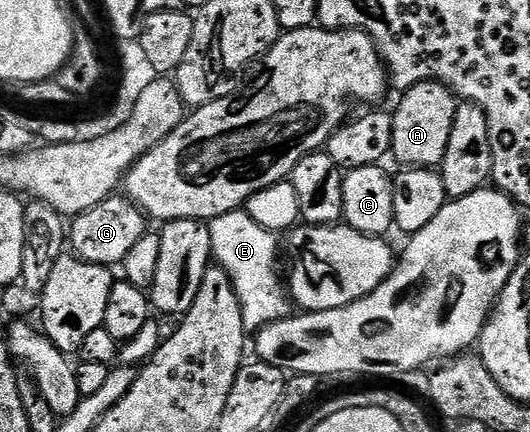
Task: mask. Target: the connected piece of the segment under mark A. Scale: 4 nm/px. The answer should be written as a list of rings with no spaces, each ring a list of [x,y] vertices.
[[[419,83],[399,96],[400,104],[391,112],[394,125],[391,154],[405,168],[439,168],[446,157],[446,145],[450,145],[450,129],[454,129],[454,117],[458,106],[457,96],[441,83]]]

